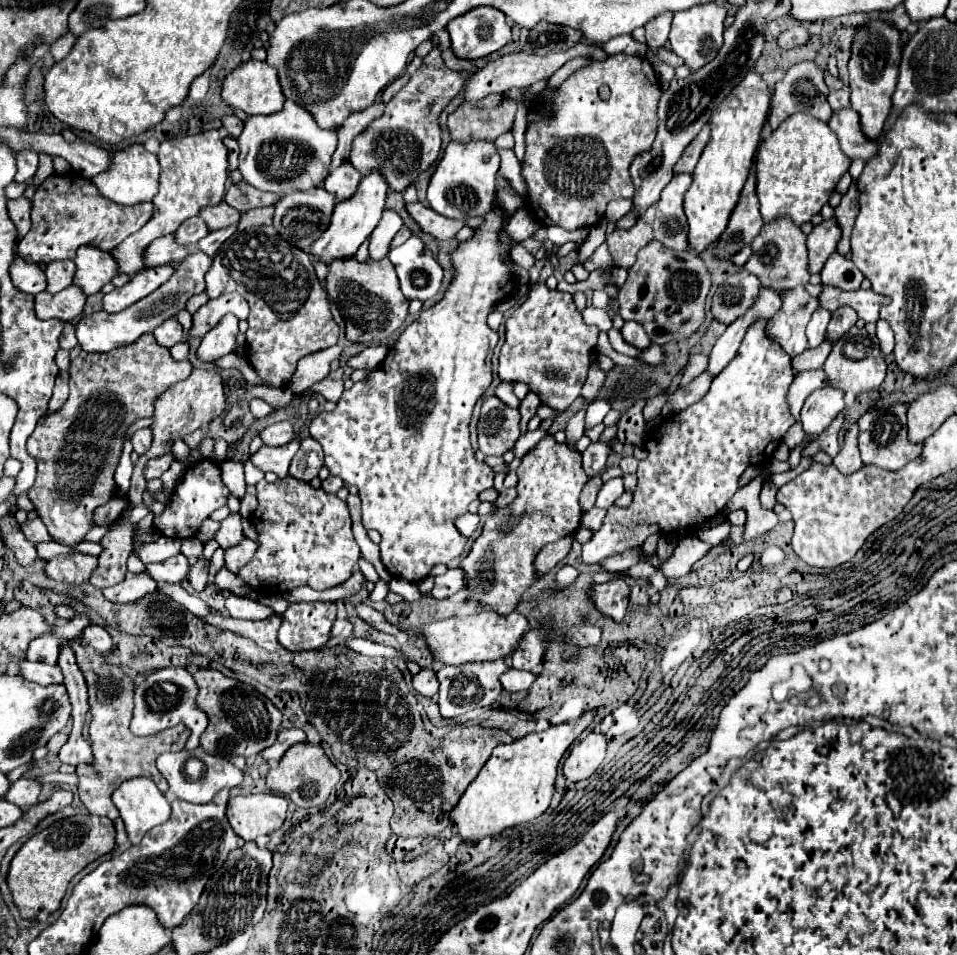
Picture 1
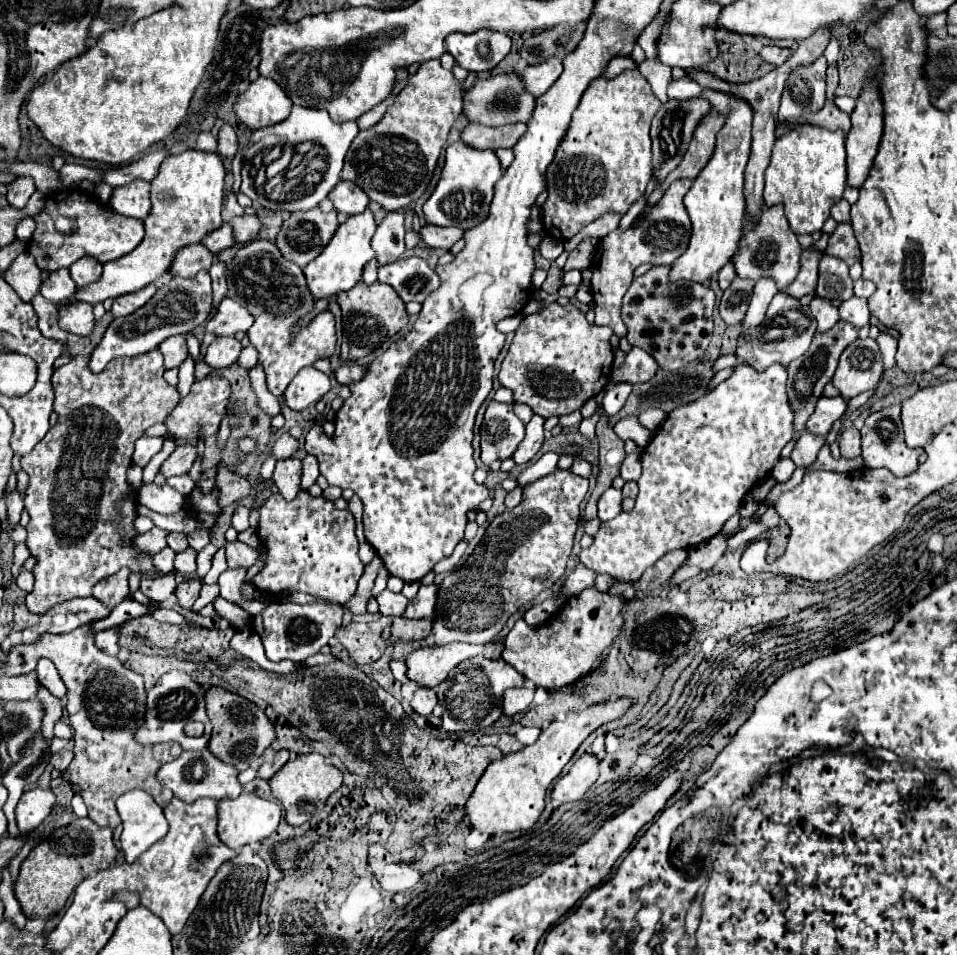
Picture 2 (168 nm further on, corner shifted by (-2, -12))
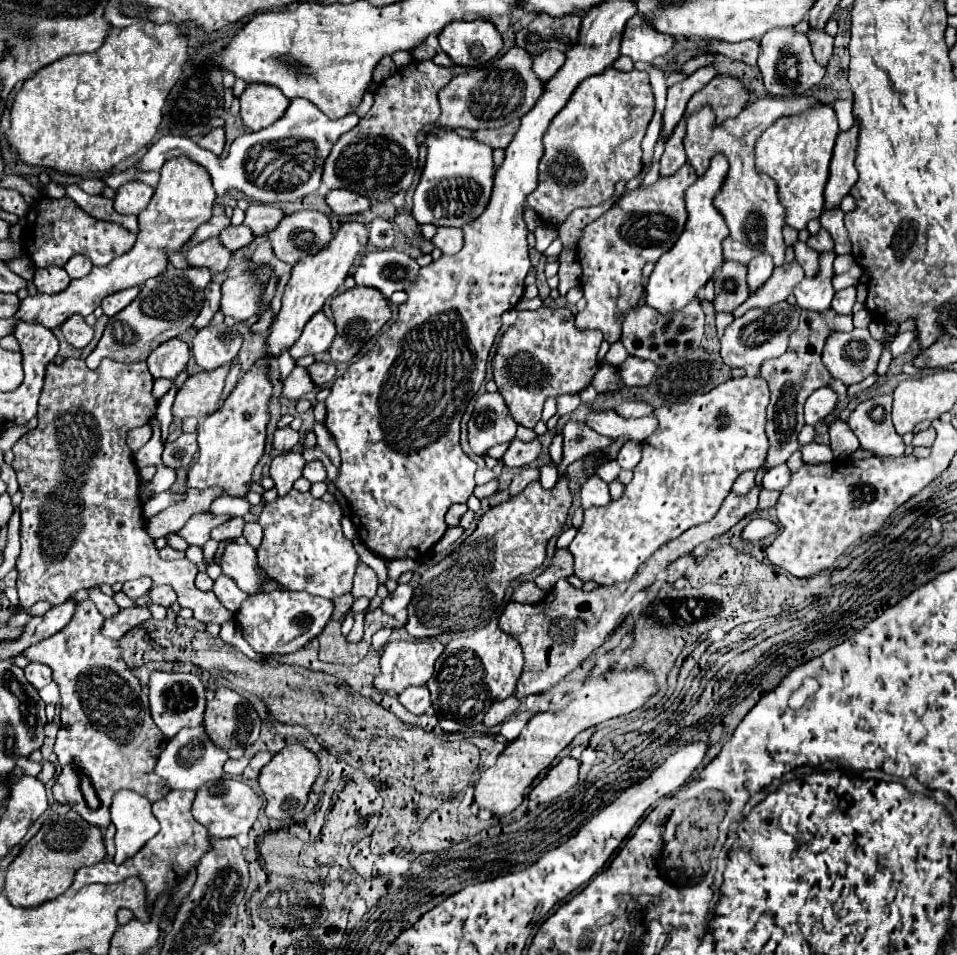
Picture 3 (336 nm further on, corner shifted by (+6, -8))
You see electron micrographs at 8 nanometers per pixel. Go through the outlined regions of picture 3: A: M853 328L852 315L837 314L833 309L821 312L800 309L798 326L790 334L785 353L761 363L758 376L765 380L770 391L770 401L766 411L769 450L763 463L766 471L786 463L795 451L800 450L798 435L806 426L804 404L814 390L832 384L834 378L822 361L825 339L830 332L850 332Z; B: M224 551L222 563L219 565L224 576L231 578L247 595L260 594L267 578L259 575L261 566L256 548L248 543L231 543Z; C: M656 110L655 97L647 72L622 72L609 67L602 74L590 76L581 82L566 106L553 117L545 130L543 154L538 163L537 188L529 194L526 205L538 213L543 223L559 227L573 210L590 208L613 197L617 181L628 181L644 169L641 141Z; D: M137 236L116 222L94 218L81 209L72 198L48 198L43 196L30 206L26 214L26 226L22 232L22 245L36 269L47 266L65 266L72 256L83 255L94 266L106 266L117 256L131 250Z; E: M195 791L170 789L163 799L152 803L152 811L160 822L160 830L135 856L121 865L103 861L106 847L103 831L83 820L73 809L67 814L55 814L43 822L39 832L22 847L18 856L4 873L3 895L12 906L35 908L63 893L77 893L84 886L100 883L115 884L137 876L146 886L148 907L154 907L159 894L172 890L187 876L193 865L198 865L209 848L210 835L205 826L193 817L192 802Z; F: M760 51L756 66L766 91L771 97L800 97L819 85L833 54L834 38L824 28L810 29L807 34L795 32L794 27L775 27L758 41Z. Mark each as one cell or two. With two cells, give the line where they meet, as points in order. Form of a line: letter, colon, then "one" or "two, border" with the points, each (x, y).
A: one
B: one
C: one
D: one
E: two, border (102, 861), (79, 867), (75, 871), (72, 883), (68, 889), (69, 891)
F: two, border (806, 34), (813, 57), (825, 67)

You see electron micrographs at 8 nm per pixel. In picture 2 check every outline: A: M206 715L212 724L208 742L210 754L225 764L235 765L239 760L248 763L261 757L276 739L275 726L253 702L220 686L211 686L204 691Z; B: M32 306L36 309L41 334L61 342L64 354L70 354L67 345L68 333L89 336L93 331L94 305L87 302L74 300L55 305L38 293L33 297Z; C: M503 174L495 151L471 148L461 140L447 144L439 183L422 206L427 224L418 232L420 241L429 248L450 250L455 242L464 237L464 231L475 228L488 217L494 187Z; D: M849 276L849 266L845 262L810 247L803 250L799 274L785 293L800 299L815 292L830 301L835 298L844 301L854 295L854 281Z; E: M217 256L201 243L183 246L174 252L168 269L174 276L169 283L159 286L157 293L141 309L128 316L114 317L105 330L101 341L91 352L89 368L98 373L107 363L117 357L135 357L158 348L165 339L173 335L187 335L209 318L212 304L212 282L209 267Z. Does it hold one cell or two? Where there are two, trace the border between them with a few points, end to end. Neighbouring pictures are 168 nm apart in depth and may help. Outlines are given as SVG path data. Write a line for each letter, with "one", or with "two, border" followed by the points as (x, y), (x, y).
A: one
B: two, border (57, 305), (55, 311), (57, 315), (56, 323), (67, 333)
C: two, border (427, 224), (458, 226), (463, 231)
D: two, border (823, 254), (818, 262), (818, 278), (815, 291)
E: two, border (207, 271), (201, 269), (193, 277), (174, 277)

